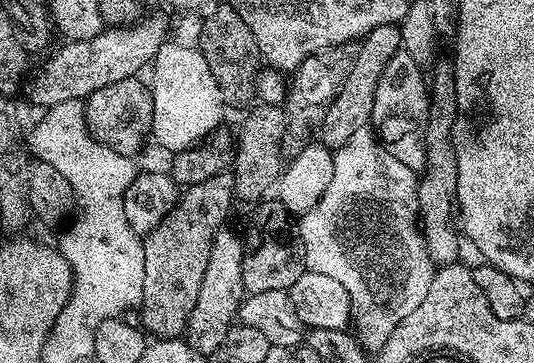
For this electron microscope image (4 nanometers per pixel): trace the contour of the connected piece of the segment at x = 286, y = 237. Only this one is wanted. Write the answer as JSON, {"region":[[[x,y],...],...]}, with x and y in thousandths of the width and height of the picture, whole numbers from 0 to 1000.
{"region":[[[521,545],[494,548],[479,573],[485,576],[472,590],[470,609],[463,617],[463,639],[459,636],[455,650],[455,730],[451,733],[455,802],[463,810],[496,799],[537,804],[571,747],[567,669],[560,664],[554,631],[549,625],[543,579]]]}

